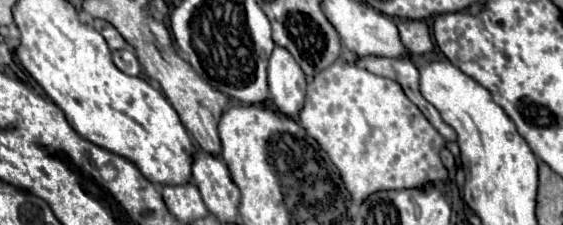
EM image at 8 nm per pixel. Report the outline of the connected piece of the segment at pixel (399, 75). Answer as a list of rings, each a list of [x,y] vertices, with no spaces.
[[[365,55],[365,57],[357,57],[355,65],[361,69],[367,69],[379,77],[387,77],[391,81],[397,81],[405,95],[419,107],[419,111],[427,117],[427,121],[447,139],[447,141],[455,141],[455,131],[443,123],[439,111],[427,103],[423,99],[423,95],[419,93],[419,73],[417,67],[407,61],[407,59],[391,59],[391,57],[377,57],[377,55]]]

